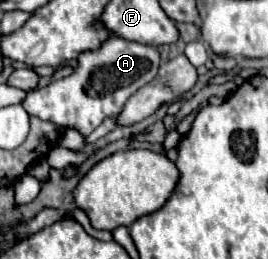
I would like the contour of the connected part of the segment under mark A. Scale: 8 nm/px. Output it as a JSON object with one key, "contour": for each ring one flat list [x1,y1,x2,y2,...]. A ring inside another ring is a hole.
{"contour":[[107,38,101,42,97,50,87,50,77,56,77,66,73,72,37,92,29,92,27,98,23,100,23,108,27,110,29,116,37,116,41,120,53,122,59,128,73,128,81,132,83,136,91,134,105,118,115,116,121,112,125,100,135,94,141,86,145,86,153,76,157,74,159,68,159,52,155,46,147,44,137,44,137,42,127,42,127,40,117,40,117,38],[93,70,103,72,103,88,107,92,99,92,99,96,87,96,85,86,89,82,89,76]]}

